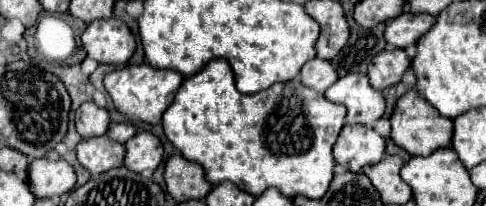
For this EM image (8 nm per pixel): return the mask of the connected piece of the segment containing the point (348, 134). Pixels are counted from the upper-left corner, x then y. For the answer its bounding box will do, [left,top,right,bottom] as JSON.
[334,124,386,172]

